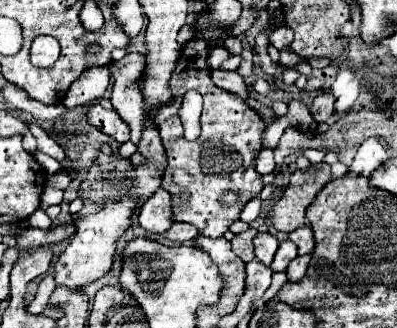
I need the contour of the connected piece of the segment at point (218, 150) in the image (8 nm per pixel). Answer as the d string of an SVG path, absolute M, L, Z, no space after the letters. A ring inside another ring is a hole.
M195 31L195 37L183 45L183 55L177 61L177 67L171 75L169 87L173 99L169 105L163 105L155 113L155 123L159 125L159 133L163 139L163 147L167 151L169 167L163 175L161 187L171 193L171 207L173 207L173 221L191 223L199 229L199 235L205 237L223 237L223 233L231 227L233 221L239 219L241 209L253 197L257 197L263 189L261 175L255 171L255 159L261 151L261 135L265 123L261 117L235 93L219 89L213 85L207 69L207 55L211 49L211 41L203 37L203 33ZM195 89L203 95L203 115L201 115L201 135L195 141L187 141L183 137L183 125L179 119L179 107L183 95ZM183 169L191 175L191 185L181 187L173 181L173 171ZM187 191L191 199L187 203L179 201L179 193ZM233 191L237 193L237 203L233 207L221 205L221 193Z

